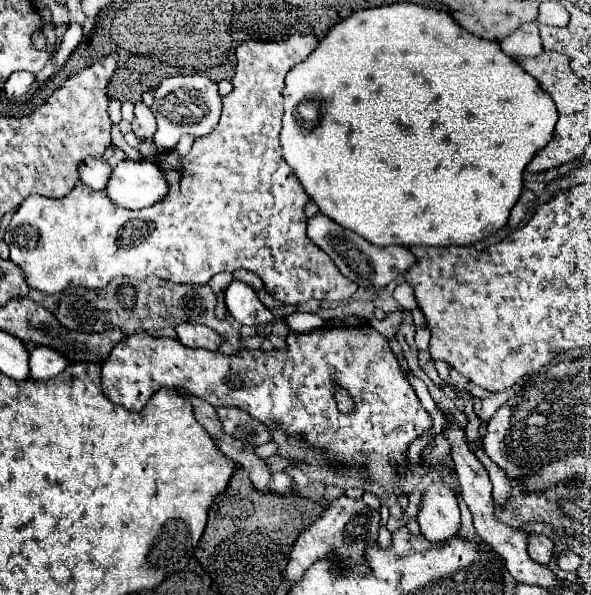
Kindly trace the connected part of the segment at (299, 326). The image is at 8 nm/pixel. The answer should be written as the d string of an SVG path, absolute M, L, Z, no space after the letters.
M293 313L287 317L287 325L295 333L307 333L307 331L323 327L323 319L317 317L315 313Z

